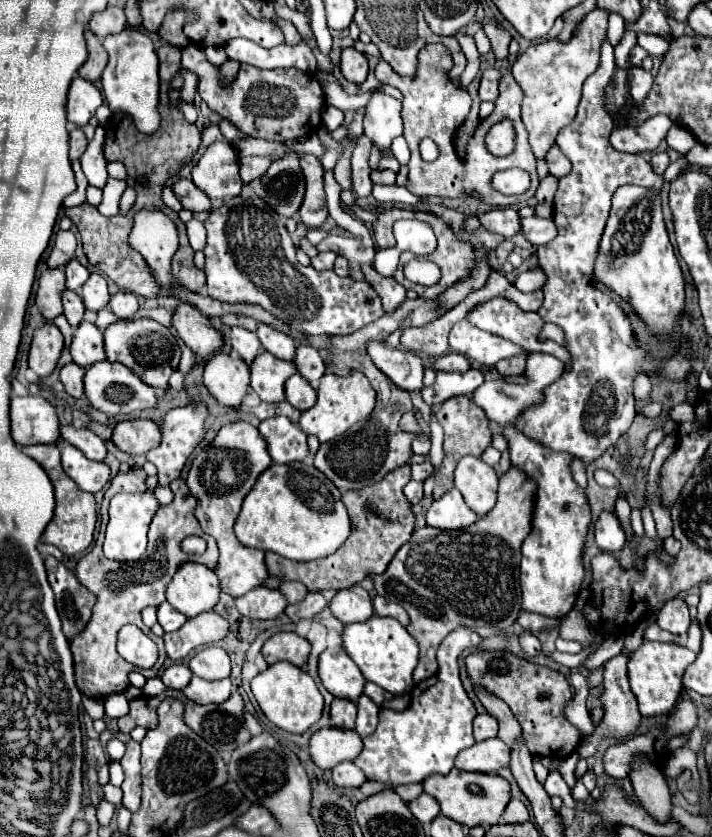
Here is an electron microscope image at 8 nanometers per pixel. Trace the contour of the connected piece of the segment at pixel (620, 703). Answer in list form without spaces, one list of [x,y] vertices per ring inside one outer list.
[[[617,655],[613,659],[609,659],[605,663],[605,691],[603,691],[603,709],[605,709],[605,715],[603,715],[603,721],[601,725],[597,727],[597,731],[581,741],[581,745],[577,747],[577,755],[579,757],[591,757],[595,753],[595,747],[599,745],[599,741],[603,737],[615,737],[615,739],[621,739],[621,737],[627,737],[629,733],[635,733],[637,731],[637,725],[641,721],[641,715],[639,715],[639,709],[637,709],[637,701],[635,701],[635,695],[631,693],[629,689],[629,681],[627,681],[627,655]]]

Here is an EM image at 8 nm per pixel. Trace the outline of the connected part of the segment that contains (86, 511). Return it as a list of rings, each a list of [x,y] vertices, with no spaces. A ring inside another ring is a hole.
[[[29,445],[29,447],[23,447],[21,451],[29,457],[33,457],[47,471],[47,475],[55,487],[55,499],[57,499],[55,517],[47,525],[47,529],[43,533],[43,541],[61,549],[63,555],[75,555],[75,553],[85,551],[93,541],[93,531],[95,531],[95,521],[97,521],[95,497],[91,493],[77,489],[75,481],[61,469],[61,451],[57,449],[57,445]]]

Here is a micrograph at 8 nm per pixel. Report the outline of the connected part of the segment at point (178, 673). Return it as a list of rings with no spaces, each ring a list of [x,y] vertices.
[[[173,663],[171,667],[167,667],[161,675],[161,681],[167,685],[167,687],[173,687],[173,689],[183,689],[189,681],[191,681],[193,673],[187,665],[183,663]]]

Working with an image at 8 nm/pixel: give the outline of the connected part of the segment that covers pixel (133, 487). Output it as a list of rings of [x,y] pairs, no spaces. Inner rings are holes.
[[[133,467],[129,469],[127,473],[117,473],[117,477],[111,481],[105,497],[103,497],[103,503],[101,503],[101,515],[103,519],[107,519],[107,509],[109,509],[109,499],[115,495],[115,493],[141,493],[145,491],[145,471],[141,467]]]

